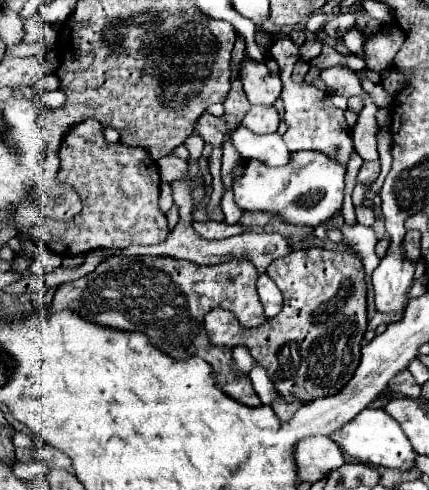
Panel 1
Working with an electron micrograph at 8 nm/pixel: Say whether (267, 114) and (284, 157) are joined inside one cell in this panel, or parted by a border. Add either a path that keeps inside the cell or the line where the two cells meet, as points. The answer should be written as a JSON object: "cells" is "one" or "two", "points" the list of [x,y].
{"cells":"two","points":[[241,125],[244,126],[244,128],[248,128],[248,130],[251,130],[252,132],[255,132],[259,135],[277,132]]}

